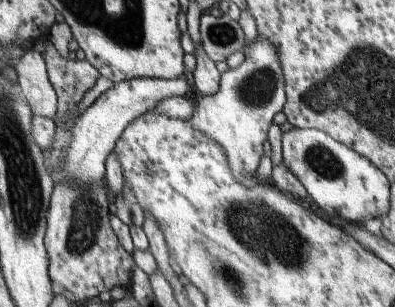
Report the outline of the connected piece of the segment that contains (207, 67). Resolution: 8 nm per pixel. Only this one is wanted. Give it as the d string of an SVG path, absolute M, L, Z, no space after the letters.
M201 43L196 47L193 55L196 58L196 68L189 75L193 92L203 93L204 95L216 93L220 79L216 62L209 58Z

